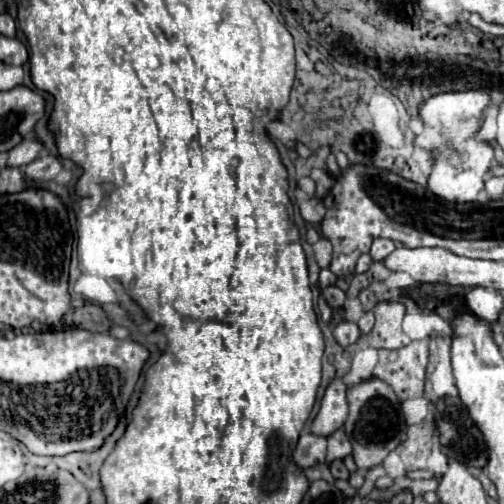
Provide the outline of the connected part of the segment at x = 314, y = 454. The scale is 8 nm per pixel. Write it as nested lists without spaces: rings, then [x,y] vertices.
[[[302,434],[294,450],[294,462],[300,468],[310,468],[326,462],[326,438],[316,434]]]

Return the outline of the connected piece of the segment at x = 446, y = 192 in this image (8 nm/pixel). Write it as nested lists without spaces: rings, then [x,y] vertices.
[[[484,90],[442,92],[420,104],[424,132],[416,138],[416,146],[428,148],[436,154],[434,168],[428,176],[428,188],[446,202],[474,202],[484,188],[484,174],[494,160],[494,148],[490,142],[478,140],[478,130],[488,106],[490,96]]]

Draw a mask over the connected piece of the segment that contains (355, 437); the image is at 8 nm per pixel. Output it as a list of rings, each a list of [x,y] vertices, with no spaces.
[[[370,378],[356,386],[348,388],[348,404],[350,412],[344,424],[344,432],[352,442],[352,454],[358,470],[366,472],[378,466],[402,440],[400,440],[400,400],[394,390],[380,382],[378,378]]]

